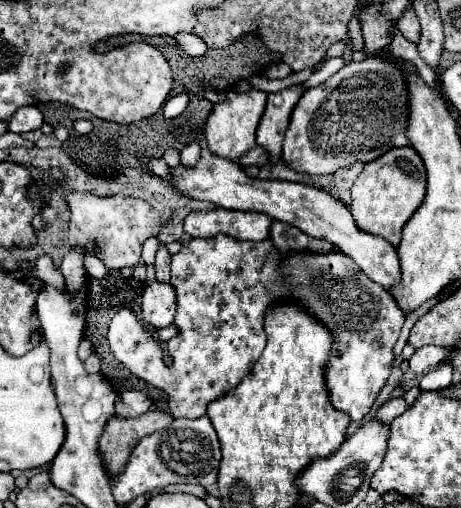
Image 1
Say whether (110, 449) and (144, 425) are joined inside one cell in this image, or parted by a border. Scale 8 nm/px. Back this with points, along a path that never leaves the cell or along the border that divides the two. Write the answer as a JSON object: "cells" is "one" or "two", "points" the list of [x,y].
{"cells":"one","points":[[127,428]]}

